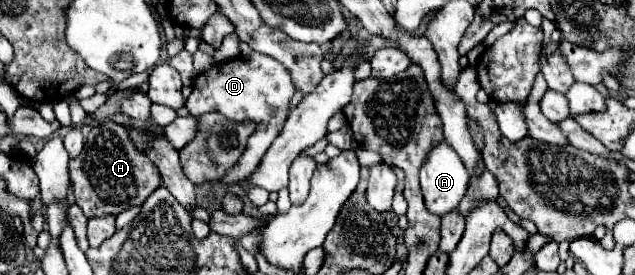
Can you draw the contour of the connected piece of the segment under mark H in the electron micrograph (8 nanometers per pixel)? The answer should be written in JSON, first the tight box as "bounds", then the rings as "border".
{"bounds":[69,119,161,217],"border":[[[111,119],[95,123],[87,131],[83,153],[75,159],[69,159],[69,175],[75,203],[81,207],[85,217],[117,215],[127,207],[143,205],[161,183],[159,171],[155,169],[153,161],[135,147],[129,137],[129,129]]]}

